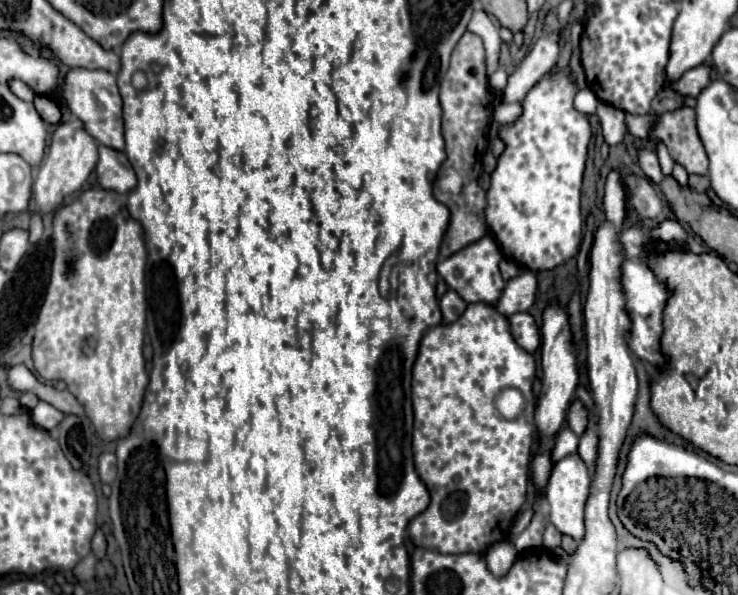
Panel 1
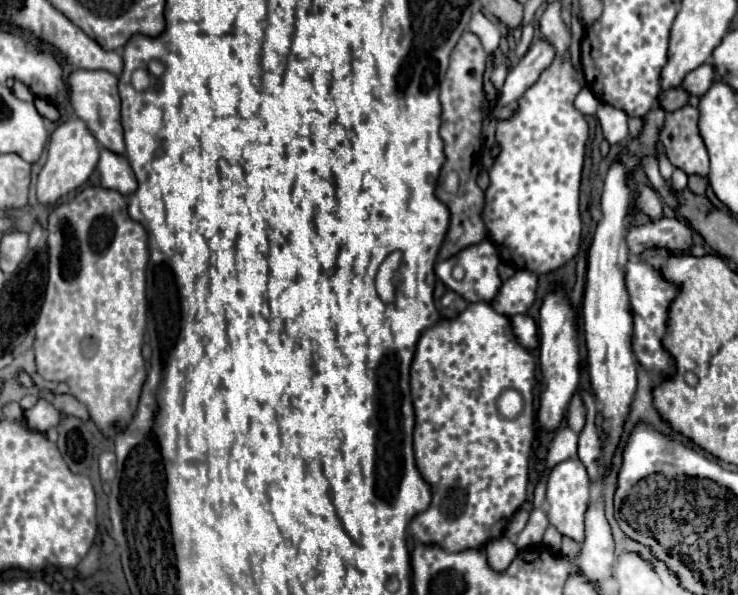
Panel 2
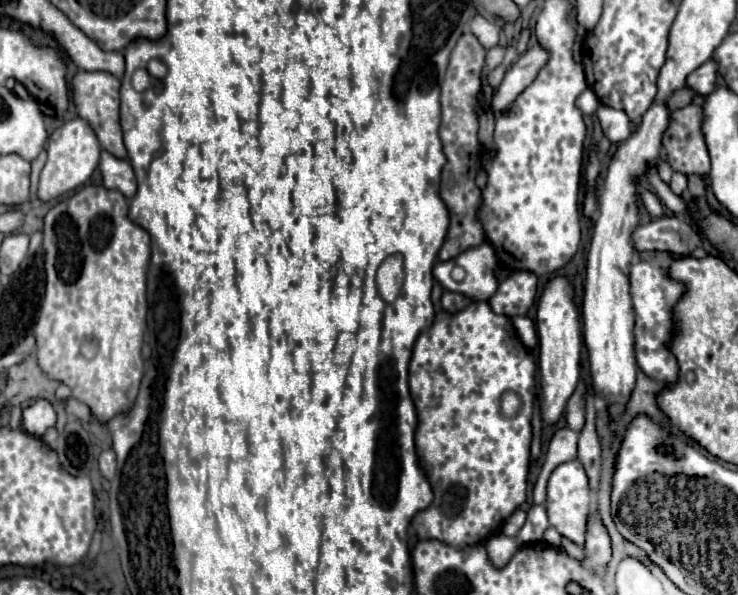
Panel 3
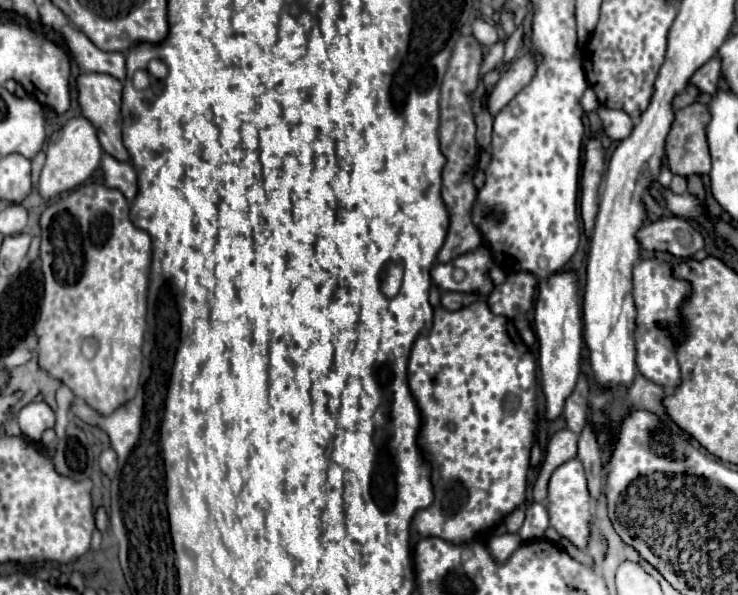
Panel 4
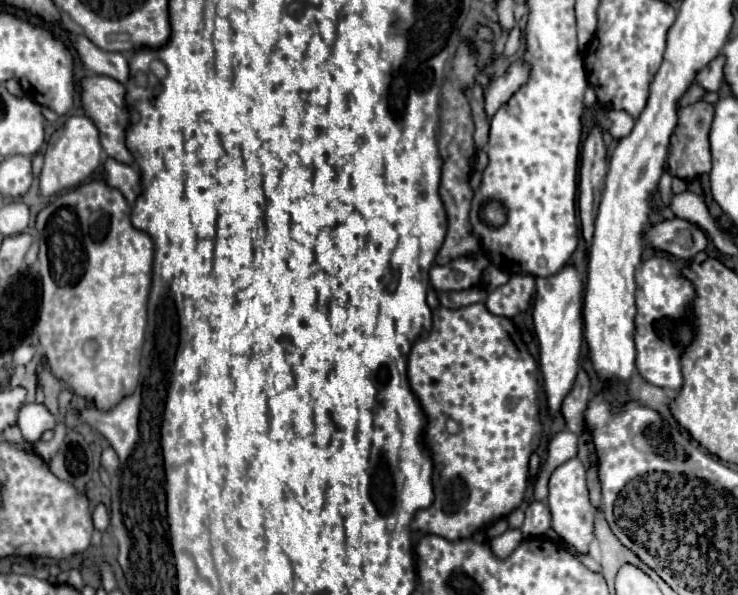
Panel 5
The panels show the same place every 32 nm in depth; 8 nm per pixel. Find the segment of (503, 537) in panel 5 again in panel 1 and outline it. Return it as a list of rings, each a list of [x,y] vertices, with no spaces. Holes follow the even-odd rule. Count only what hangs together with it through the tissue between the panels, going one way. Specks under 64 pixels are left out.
[[[508,540],[496,542],[486,550],[486,564],[494,576],[504,576],[516,558],[518,558],[518,552],[514,544]]]

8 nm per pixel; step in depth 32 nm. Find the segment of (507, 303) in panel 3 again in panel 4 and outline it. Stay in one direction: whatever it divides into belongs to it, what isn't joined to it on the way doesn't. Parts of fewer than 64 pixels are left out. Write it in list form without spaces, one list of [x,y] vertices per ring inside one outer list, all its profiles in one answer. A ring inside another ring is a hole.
[[[530,272],[510,274],[504,284],[496,286],[490,292],[486,302],[492,308],[492,312],[514,318],[522,306],[532,306],[536,282],[536,276]]]

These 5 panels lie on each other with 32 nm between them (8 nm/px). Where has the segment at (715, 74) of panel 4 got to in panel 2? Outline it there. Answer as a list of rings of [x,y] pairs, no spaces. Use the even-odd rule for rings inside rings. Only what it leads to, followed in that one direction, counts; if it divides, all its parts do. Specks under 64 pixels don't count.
[[[702,64],[702,66],[698,66],[696,70],[692,70],[684,78],[682,88],[688,90],[690,94],[702,96],[704,92],[708,92],[708,88],[712,86],[712,82],[714,82],[714,66],[712,64]]]

